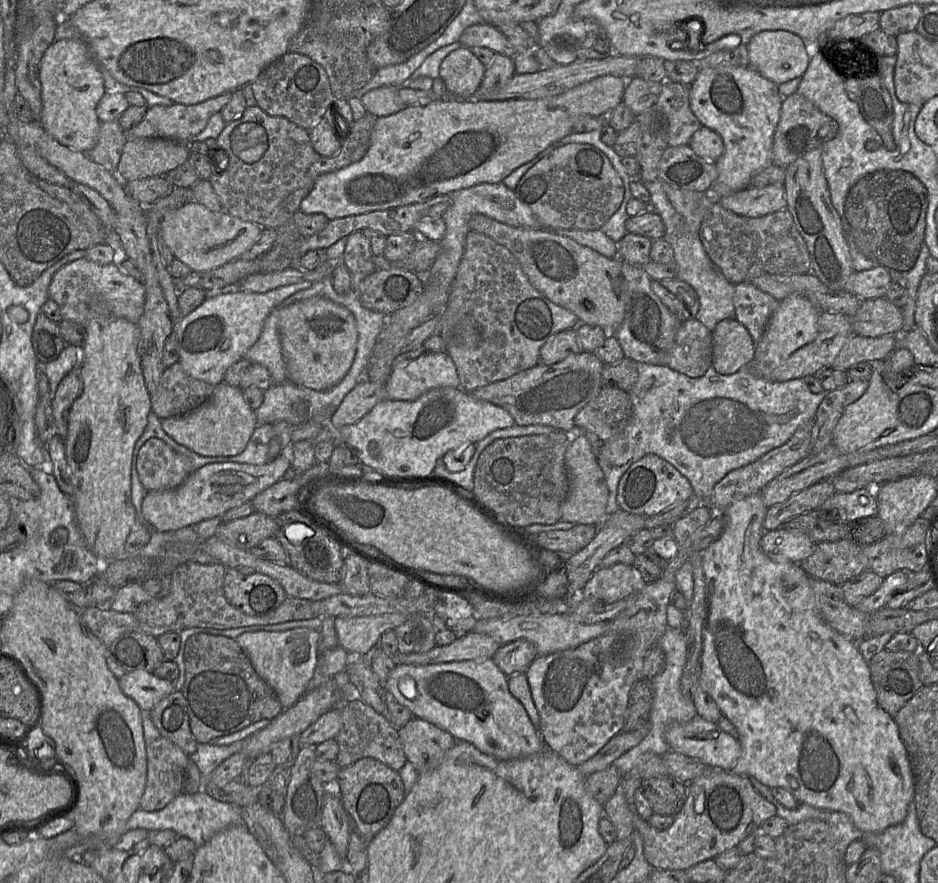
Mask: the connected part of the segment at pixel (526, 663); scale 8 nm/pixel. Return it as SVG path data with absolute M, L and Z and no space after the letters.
M525 639L504 645L495 652L494 663L507 676L526 672L532 662L539 657L535 646Z

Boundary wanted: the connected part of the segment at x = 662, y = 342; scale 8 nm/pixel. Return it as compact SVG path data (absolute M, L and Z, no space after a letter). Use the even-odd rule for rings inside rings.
M623 260L621 263L625 286L625 315L614 335L624 352L625 358L637 363L663 365L664 357L672 348L682 321L671 313L654 294L650 285L652 279L642 267Z

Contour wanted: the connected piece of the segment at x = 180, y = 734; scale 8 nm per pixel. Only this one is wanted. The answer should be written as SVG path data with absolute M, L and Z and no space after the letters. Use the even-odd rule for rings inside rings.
M174 690L149 713L161 736L177 745L186 755L192 755L198 743L192 735L187 703L182 691Z

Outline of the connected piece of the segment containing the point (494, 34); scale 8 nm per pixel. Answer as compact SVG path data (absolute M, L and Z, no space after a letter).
M486 23L466 28L460 36L459 43L469 49L483 47L492 50L495 54L511 58L518 53L517 47L510 43L496 26Z

